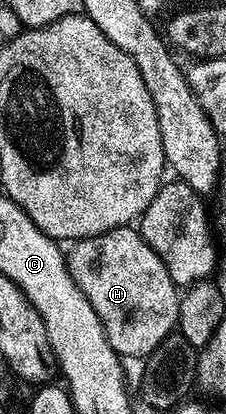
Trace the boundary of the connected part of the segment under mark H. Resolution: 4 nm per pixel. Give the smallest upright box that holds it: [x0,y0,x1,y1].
[67,225,179,359]

